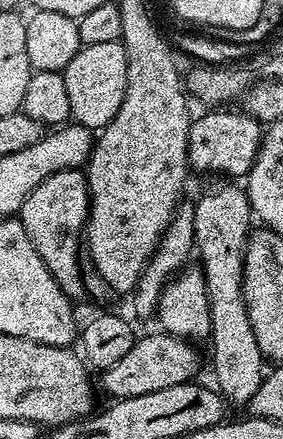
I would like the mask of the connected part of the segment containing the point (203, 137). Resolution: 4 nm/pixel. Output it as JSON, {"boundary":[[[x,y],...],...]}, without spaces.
{"boundary":[[[203,111],[192,120],[187,144],[188,166],[194,172],[196,169],[199,173],[228,173],[231,179],[246,178],[257,159],[259,144],[263,142],[264,126],[246,111],[219,112],[223,111]]]}

